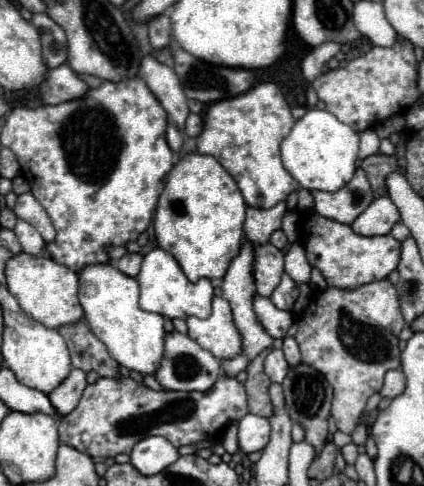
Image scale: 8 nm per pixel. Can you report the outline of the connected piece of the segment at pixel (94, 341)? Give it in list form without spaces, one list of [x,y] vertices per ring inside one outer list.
[[[86,322],[62,326],[58,330],[68,344],[72,356],[72,368],[84,372],[96,372],[100,378],[120,378],[120,366],[114,362],[106,346],[92,334]]]

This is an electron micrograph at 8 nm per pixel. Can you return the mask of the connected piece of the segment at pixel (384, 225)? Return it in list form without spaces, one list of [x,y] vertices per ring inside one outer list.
[[[378,196],[374,202],[352,222],[352,228],[362,236],[382,236],[400,222],[398,208],[388,196]]]

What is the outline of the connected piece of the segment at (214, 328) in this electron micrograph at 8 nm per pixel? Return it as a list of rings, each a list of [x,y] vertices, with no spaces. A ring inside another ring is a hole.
[[[216,296],[208,318],[188,318],[188,336],[220,360],[242,354],[242,336],[234,324],[234,316],[226,298]]]

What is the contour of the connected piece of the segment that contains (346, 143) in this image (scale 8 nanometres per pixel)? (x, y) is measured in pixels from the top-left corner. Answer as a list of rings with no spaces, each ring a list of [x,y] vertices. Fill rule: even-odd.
[[[320,108],[307,109],[282,142],[282,164],[302,188],[334,192],[346,186],[354,176],[358,146],[360,134],[340,122],[334,114]]]

